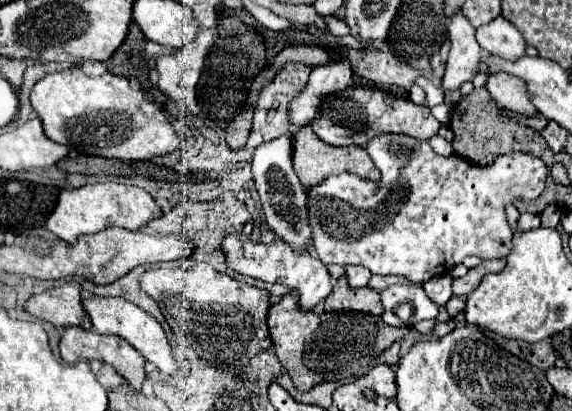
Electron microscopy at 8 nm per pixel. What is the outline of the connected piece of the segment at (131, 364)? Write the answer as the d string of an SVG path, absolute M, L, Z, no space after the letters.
M66 328L60 340L60 356L64 362L74 364L80 360L100 360L104 364L110 364L120 376L124 376L124 380L134 388L140 390L142 382L144 382L144 358L140 356L140 352L136 352L136 348L132 348L126 340L118 338L118 336L100 336L96 332L84 330L84 328Z

